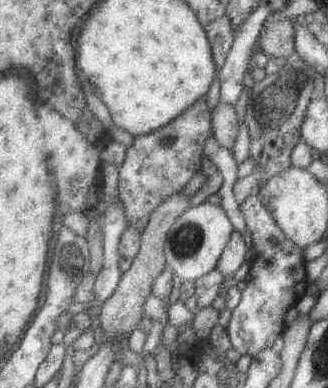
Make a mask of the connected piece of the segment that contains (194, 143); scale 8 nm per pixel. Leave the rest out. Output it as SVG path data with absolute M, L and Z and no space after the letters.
M202 96L196 102L192 102L192 106L184 110L184 114L178 114L178 117L165 126L160 126L147 134L137 135L130 146L126 147L126 157L118 167L118 197L127 225L138 230L140 234L144 231L150 214L161 204L161 201L174 193L182 192L192 175L199 170L199 161L204 156L203 145L212 135L211 114L205 98L206 96Z

